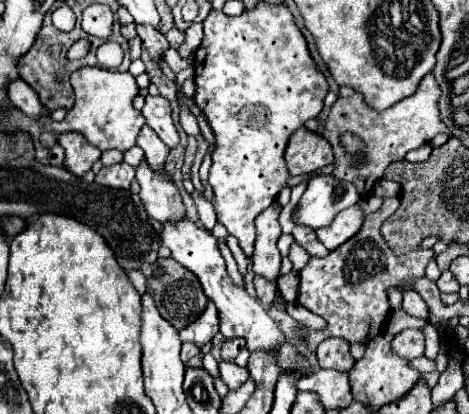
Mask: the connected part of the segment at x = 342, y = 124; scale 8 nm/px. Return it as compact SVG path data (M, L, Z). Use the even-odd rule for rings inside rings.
M432 74L422 78L418 90L412 96L396 102L394 106L390 106L388 110L382 110L382 112L376 112L376 110L370 110L368 106L364 106L364 100L360 98L360 94L352 94L348 98L338 98L330 108L330 114L324 122L324 132L322 132L322 136L330 142L332 152L334 152L332 176L352 182L358 188L360 198L370 196L374 184L384 176L384 170L392 162L404 160L404 156L410 150L428 144L436 134L450 134L450 130L440 122L438 108L436 108L438 98L440 98L440 88ZM344 132L352 132L364 140L368 158L362 168L354 168L352 160L348 158L348 154L344 154L344 148L340 146L340 134L344 134Z

